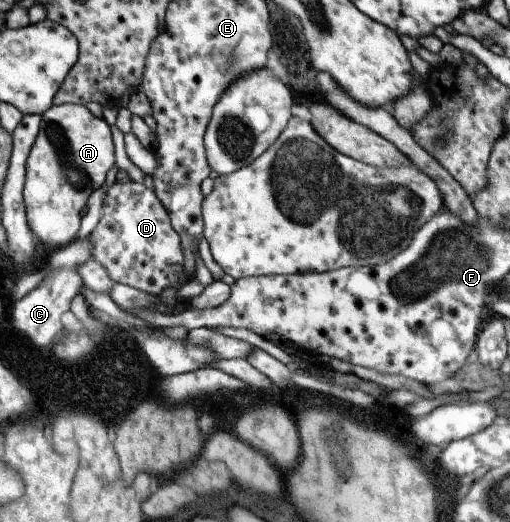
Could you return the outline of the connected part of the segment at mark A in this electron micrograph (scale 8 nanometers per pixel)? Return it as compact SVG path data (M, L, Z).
M52 104L42 115L39 128L25 159L25 180L23 183L23 202L27 224L40 243L50 249L58 249L77 237L79 221L85 209L88 196L114 169L112 141L117 136L101 117L94 117L86 106L78 104Z

